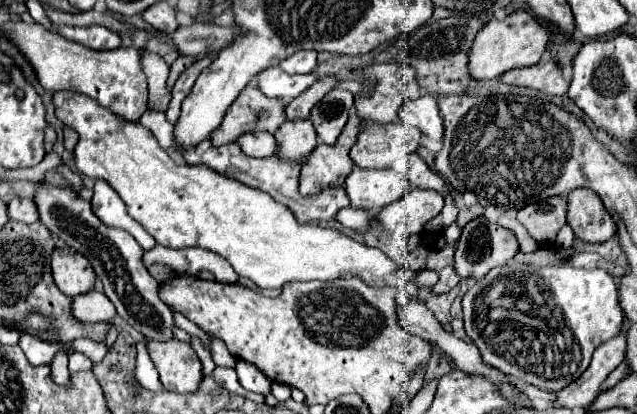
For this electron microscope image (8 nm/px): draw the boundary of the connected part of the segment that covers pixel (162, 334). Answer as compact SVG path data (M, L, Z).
M43 180L35 190L33 202L37 206L39 220L49 228L49 232L59 236L67 246L71 246L91 262L95 274L105 286L107 298L115 304L121 318L125 318L147 340L163 342L173 338L173 310L159 300L159 284L143 266L143 248L139 248L137 240L129 232L99 224L97 216L91 212L91 204L79 198L79 194L71 186L55 186Z

